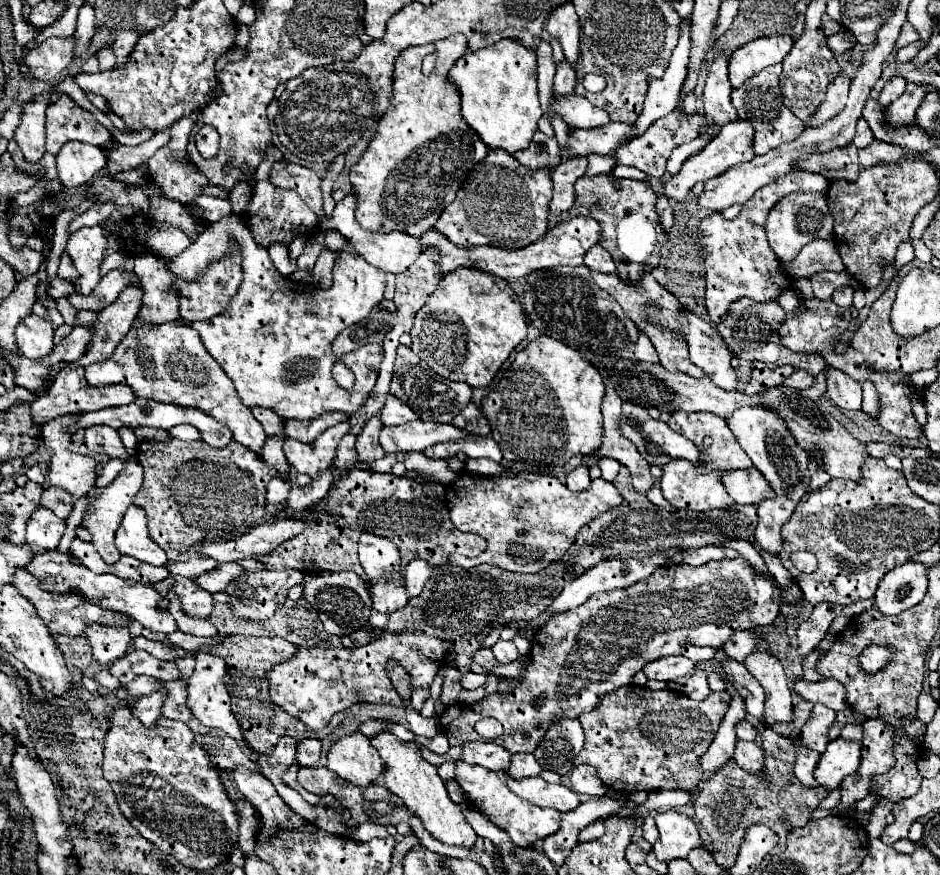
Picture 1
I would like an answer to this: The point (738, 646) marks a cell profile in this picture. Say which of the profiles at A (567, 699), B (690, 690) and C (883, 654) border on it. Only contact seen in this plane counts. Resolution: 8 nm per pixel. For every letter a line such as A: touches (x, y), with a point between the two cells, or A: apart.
A: touches (739, 630)
B: apart
C: apart

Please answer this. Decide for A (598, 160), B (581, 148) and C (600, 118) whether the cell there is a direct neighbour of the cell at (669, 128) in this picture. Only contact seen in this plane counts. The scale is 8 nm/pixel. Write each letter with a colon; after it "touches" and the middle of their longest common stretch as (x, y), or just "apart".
A: touches (614, 159)
B: touches (622, 145)
C: apart

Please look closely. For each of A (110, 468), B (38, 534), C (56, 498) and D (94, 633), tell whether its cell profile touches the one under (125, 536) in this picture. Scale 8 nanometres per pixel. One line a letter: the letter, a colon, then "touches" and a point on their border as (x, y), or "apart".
A: apart
B: apart
C: apart
D: apart

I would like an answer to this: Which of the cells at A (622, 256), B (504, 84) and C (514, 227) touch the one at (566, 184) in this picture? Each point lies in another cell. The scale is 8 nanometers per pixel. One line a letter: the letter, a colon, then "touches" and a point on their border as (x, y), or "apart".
A: touches (575, 194)
B: apart
C: touches (551, 196)

